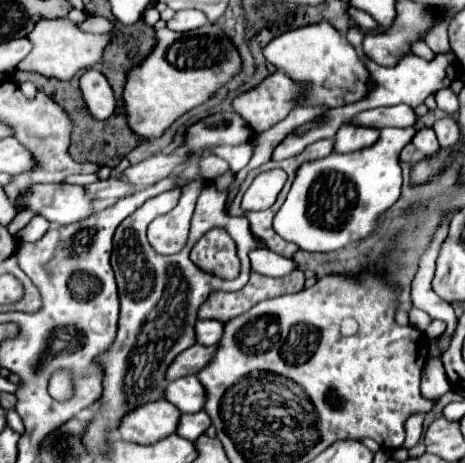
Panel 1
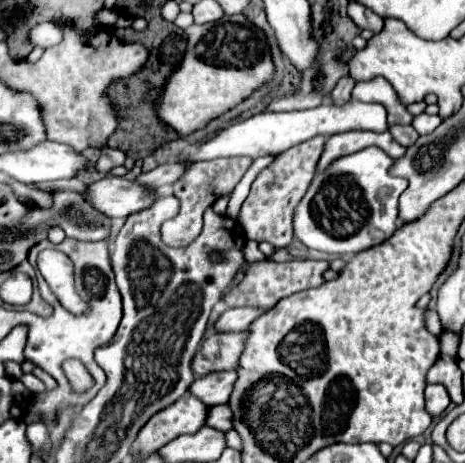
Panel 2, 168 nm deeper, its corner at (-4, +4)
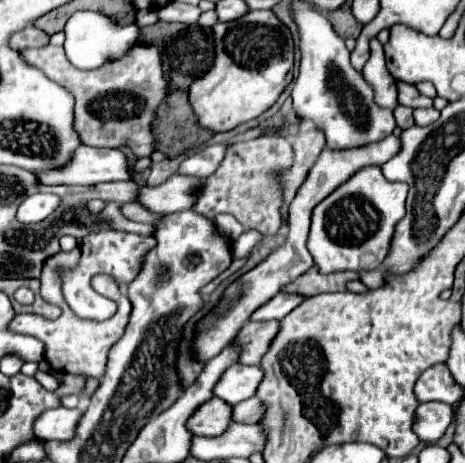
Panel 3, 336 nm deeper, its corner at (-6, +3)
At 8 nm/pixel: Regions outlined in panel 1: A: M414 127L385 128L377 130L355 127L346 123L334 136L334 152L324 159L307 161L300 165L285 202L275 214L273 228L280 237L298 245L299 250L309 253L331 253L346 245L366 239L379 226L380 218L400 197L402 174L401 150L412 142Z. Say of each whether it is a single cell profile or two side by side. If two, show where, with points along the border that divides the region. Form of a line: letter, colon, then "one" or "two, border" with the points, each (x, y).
A: two, border (380, 130), (376, 140), (369, 146), (350, 152), (334, 152)

